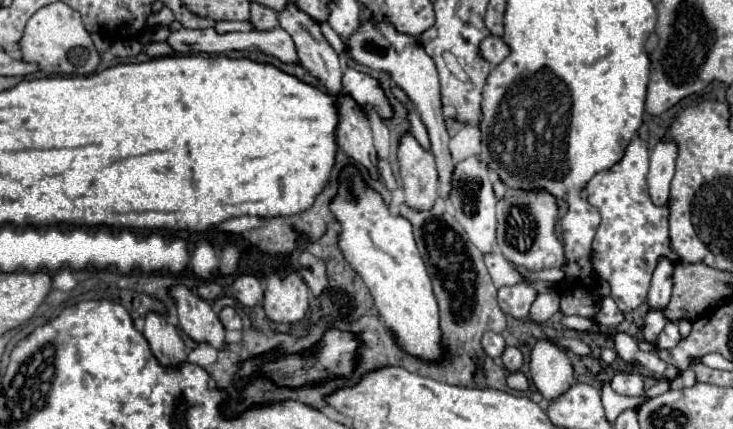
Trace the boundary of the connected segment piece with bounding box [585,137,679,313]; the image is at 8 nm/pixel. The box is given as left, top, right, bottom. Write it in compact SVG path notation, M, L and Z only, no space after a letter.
M635 137L625 147L623 157L611 169L599 171L585 185L589 195L587 201L601 213L601 225L593 239L591 263L595 273L611 285L611 297L625 313L637 309L647 299L649 281L661 255L679 263L679 257L671 251L669 245L669 209L667 205L653 205L647 193L647 169L647 143Z

